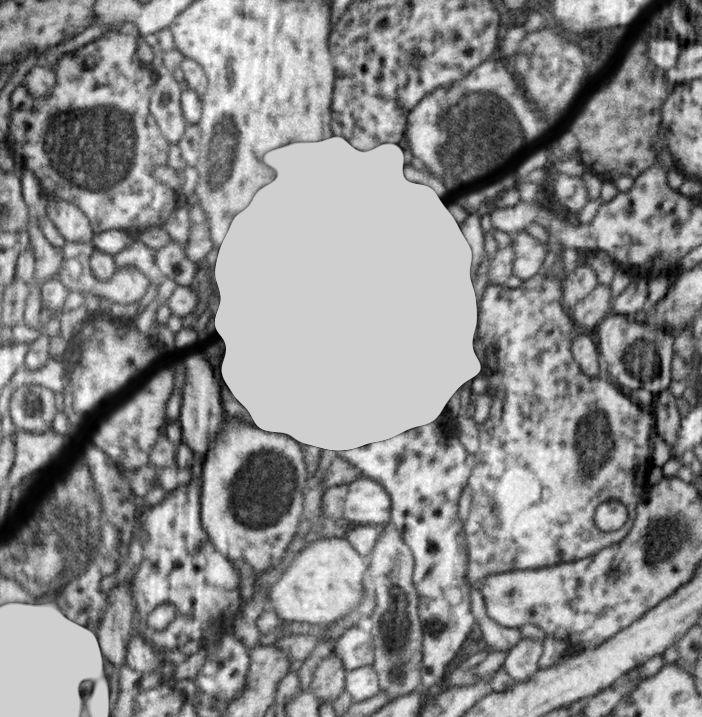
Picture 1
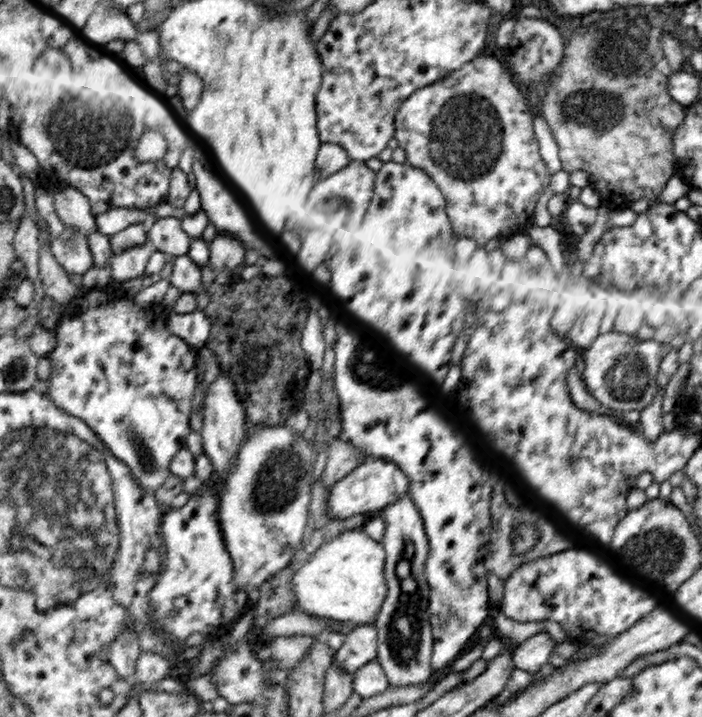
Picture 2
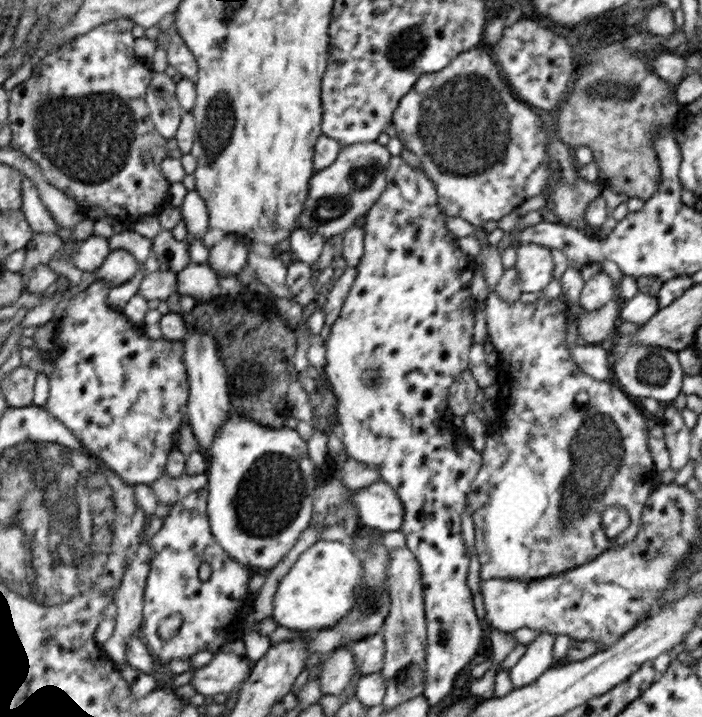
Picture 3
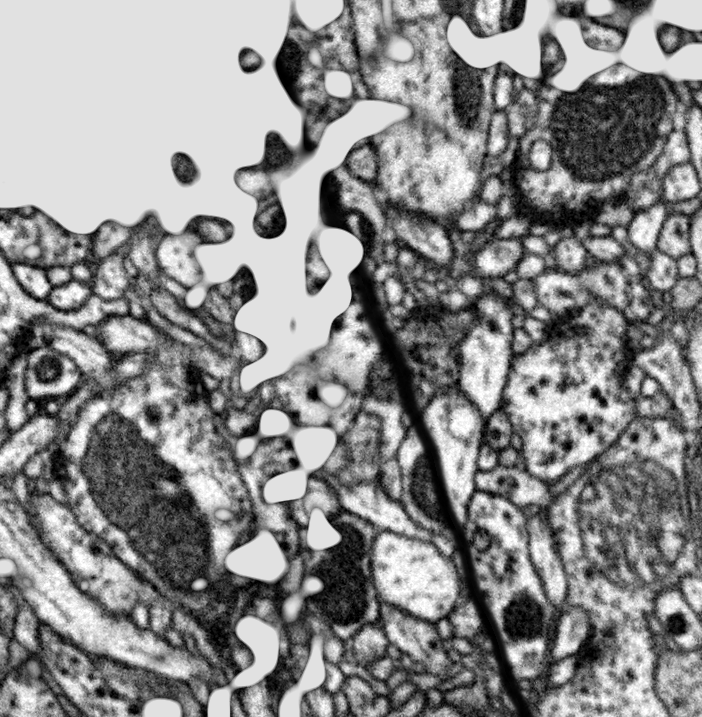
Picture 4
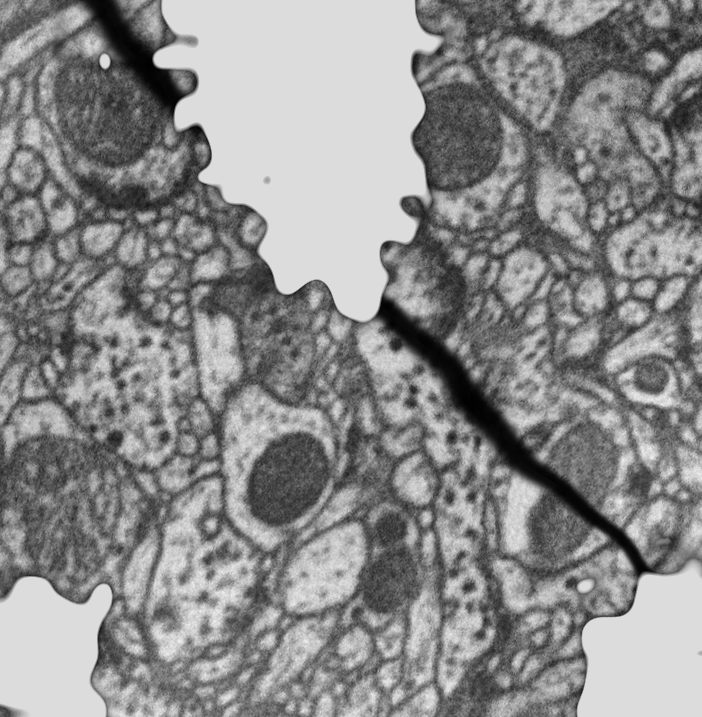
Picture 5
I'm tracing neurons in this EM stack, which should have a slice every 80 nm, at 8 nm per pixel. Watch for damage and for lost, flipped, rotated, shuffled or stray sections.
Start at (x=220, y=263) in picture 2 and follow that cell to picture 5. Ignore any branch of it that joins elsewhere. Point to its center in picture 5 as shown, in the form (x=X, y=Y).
(x=257, y=224)

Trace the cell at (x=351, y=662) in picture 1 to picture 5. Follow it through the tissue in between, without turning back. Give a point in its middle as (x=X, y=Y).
(x=389, y=643)

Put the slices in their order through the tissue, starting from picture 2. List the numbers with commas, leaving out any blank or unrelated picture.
2, 1, 3, 5, 4

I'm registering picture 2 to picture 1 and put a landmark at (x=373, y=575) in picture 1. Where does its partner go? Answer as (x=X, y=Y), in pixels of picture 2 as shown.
(x=388, y=566)

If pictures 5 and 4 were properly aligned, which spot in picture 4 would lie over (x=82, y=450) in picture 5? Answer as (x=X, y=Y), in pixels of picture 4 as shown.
(x=611, y=466)

